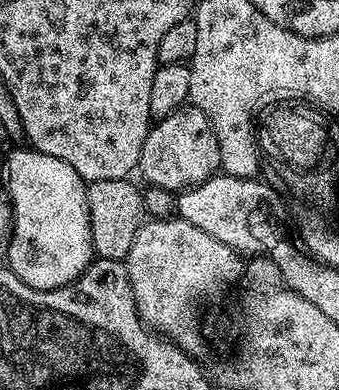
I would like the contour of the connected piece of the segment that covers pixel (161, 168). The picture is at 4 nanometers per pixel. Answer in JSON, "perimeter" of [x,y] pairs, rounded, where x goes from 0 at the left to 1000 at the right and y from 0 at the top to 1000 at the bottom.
{"perimeter":[[[569,274],[522,279],[507,295],[445,318],[442,341],[425,356],[425,387],[407,410],[407,433],[440,472],[504,490],[563,485],[634,451],[652,428],[649,367],[619,300]]]}

